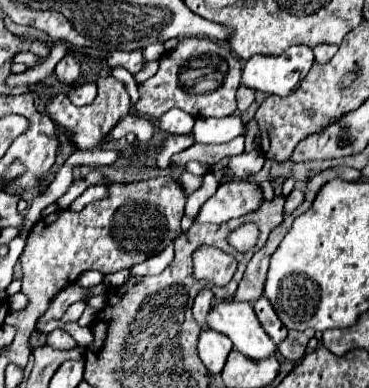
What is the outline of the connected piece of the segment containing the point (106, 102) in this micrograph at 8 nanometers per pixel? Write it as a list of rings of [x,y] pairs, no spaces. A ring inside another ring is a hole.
[[[111,75],[97,77],[97,97],[89,105],[75,107],[67,99],[67,95],[63,95],[63,93],[57,93],[55,97],[51,97],[45,103],[45,113],[55,123],[55,133],[59,133],[59,131],[71,133],[71,141],[73,141],[73,145],[77,145],[77,149],[95,149],[95,147],[99,147],[103,137],[115,127],[115,123],[123,115],[129,114],[130,109],[130,96],[127,89],[125,89],[125,83],[117,81]]]

